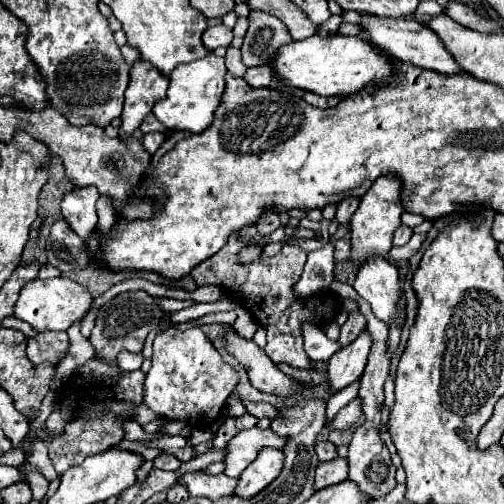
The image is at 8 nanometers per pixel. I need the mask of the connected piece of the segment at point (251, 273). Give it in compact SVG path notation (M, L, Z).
M235 231L229 235L225 247L211 259L205 259L203 263L199 263L193 271L191 271L191 277L193 281L201 287L201 285L217 285L217 287L223 287L229 295L233 295L253 317L255 321L267 331L267 347L265 347L265 353L273 359L273 363L287 363L295 369L313 369L313 363L309 359L309 355L305 353L303 349L303 331L301 327L305 323L327 323L335 317L335 313L339 311L339 305L341 305L341 297L337 293L331 293L331 291L321 291L312 297L299 297L293 287L295 283L299 281L301 277L301 271L303 271L303 265L305 265L305 259L307 259L307 253L305 249L301 249L297 243L285 243L281 247L281 251L273 257L263 257L263 259L257 259L253 263L241 263L239 261L239 253L247 247L247 243L243 241L241 233Z

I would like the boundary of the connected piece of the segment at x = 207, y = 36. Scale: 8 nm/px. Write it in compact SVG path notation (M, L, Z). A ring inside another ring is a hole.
M223 23L217 27L207 27L203 33L203 45L209 51L215 51L217 47L229 47L231 41L233 41L233 31Z

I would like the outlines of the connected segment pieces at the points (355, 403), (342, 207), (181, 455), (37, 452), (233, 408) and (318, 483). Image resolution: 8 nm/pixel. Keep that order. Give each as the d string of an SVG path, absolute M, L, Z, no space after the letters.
M355 397L355 399L351 399L335 417L333 417L333 421L329 423L329 427L331 429L337 429L337 431L345 431L345 429L351 429L357 421L359 421L359 417L361 417L361 413L363 413L363 407L361 407L361 397Z
M343 199L343 203L339 203L337 205L337 215L335 215L335 219L343 225L343 223L349 223L351 221L351 217L353 217L353 211L359 207L359 203L361 203L361 199Z
M165 435L165 437L159 437L155 441L149 441L147 445L161 447L165 453L177 455L177 459L183 461L183 463L195 459L195 445L187 437L179 437L179 435L171 437L171 435Z
M39 439L33 441L33 451L31 451L31 455L27 455L27 463L35 465L47 481L53 481L57 477L57 473L53 469L53 463L51 463L51 459L47 455L47 445L43 441L39 441Z
M229 397L229 399L225 401L225 407L227 407L227 415L229 415L229 417L241 417L241 415L245 413L243 403L241 403L239 399L233 399L233 397Z
M337 457L333 461L319 463L317 473L315 473L315 489L325 489L325 487L337 485L345 479L347 479L347 461L345 459Z

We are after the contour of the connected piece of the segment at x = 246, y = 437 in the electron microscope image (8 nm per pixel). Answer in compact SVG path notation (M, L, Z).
M251 427L251 429L243 429L241 433L237 433L229 443L227 443L227 469L225 475L239 479L241 471L257 459L259 451L265 447L273 447L273 449L283 449L285 447L285 439L281 435L277 435L271 427L269 429L259 429L259 427Z

